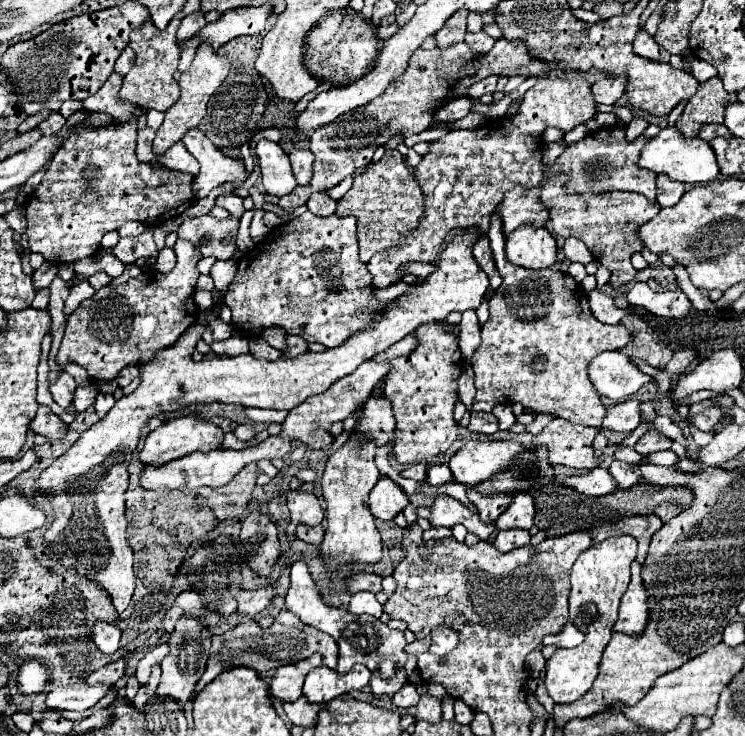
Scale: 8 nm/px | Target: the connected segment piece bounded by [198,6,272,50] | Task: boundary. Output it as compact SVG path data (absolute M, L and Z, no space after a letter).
M254 6L254 8L238 8L232 12L224 12L220 20L206 24L198 36L202 42L212 44L216 50L232 38L244 34L258 34L258 28L266 26L266 18L272 12L270 6Z

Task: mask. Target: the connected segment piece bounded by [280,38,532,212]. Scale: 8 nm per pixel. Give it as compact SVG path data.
M496 40L494 48L486 54L476 54L466 46L466 42L452 44L450 48L434 48L434 50L416 50L412 54L410 66L406 72L388 86L384 94L380 94L376 100L360 106L358 110L346 112L344 116L338 116L332 124L318 128L310 136L310 150L316 156L314 162L314 176L310 184L296 186L292 194L280 198L280 206L286 212L294 212L298 206L306 204L308 196L314 192L324 192L340 184L346 176L366 168L372 160L372 154L378 146L386 146L394 136L412 136L420 134L430 128L432 116L438 108L442 108L446 102L466 96L466 90L490 76L490 74L502 74L506 68L522 68L532 62L532 56L524 52L522 44L512 44L510 40Z

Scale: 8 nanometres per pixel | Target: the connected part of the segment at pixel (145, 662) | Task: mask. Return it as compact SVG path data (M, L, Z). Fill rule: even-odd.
M166 644L156 646L156 648L152 648L150 652L146 652L146 656L140 660L138 670L136 670L136 678L138 678L138 682L140 682L142 686L148 684L148 678L150 678L152 668L154 668L156 664L160 664L160 662L164 660L164 656L168 656L168 652L170 652L170 650L168 650Z

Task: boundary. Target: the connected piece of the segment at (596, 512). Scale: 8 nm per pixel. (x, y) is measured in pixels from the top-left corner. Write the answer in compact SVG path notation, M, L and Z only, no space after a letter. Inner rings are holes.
M646 482L636 484L630 490L616 488L614 492L598 498L584 496L572 488L558 484L548 484L538 490L528 490L528 494L532 494L532 498L536 500L536 526L546 532L546 538L564 536L578 530L590 530L596 526L606 526L634 514L652 514L656 504L662 502L676 502L682 506L682 510L685 510L690 507L694 499L693 492L688 486L652 486Z

